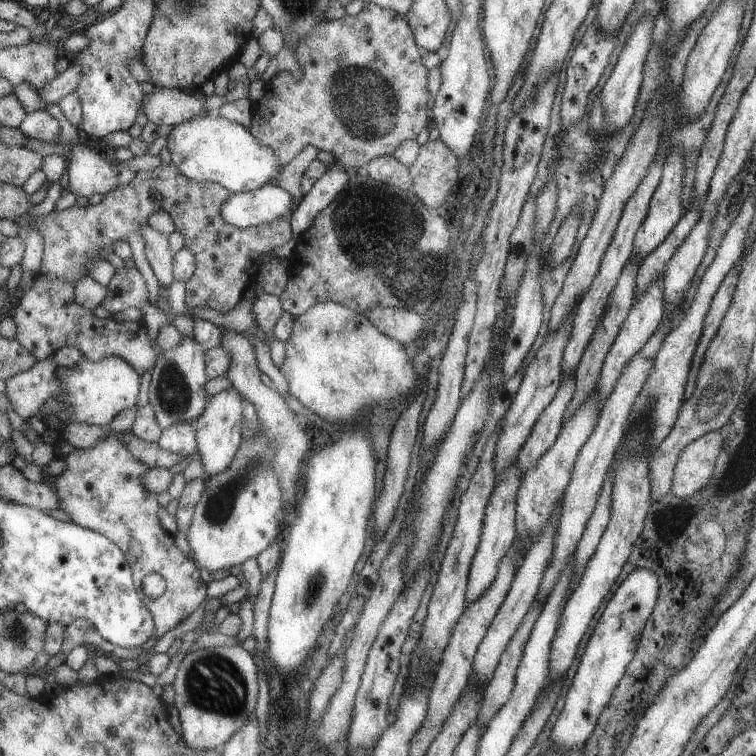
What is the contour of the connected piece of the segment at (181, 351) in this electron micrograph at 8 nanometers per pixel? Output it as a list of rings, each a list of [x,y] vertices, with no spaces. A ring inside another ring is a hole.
[[[183,336],[182,343],[172,351],[162,351],[150,374],[149,404],[161,431],[170,429],[172,422],[194,423],[209,406],[205,385],[207,378],[206,351],[195,340]]]

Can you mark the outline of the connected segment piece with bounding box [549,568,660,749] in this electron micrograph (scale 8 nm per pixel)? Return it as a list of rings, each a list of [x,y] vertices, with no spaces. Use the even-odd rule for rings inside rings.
[[[646,568],[636,569],[626,580],[615,586],[604,604],[605,609],[598,616],[597,626],[578,664],[574,681],[567,691],[562,713],[549,737],[550,745],[563,749],[580,749],[584,746],[586,738],[596,728],[602,710],[608,706],[612,694],[623,681],[628,664],[636,655],[641,633],[652,612],[658,607],[658,594],[658,576],[656,572]]]

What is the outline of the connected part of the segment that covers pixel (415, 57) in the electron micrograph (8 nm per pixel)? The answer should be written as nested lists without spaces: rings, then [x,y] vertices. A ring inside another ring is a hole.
[[[368,5],[358,15],[347,15],[342,19],[326,20],[319,23],[319,26],[308,36],[299,40],[295,50],[295,60],[304,72],[302,80],[296,81],[291,73],[286,71],[278,72],[269,83],[265,84],[264,96],[260,98],[252,109],[251,134],[258,140],[260,146],[272,150],[280,165],[287,165],[299,153],[308,146],[316,148],[319,152],[326,152],[334,156],[338,162],[346,167],[358,168],[365,171],[366,167],[377,157],[393,155],[402,142],[416,140],[416,136],[426,128],[428,124],[428,106],[426,102],[430,100],[428,92],[428,70],[423,64],[423,50],[415,42],[414,32],[408,27],[407,20],[395,11],[385,10],[382,7]]]

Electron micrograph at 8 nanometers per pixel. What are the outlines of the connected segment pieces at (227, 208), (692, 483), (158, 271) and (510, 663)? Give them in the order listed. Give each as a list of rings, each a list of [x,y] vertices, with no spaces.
[[[274,181],[246,193],[232,193],[221,207],[221,215],[239,228],[266,225],[291,215],[297,200]]]
[[[709,431],[693,441],[677,462],[671,493],[676,494],[677,498],[688,499],[708,486],[723,443],[723,435],[719,431]]]
[[[146,222],[140,233],[146,243],[146,257],[154,270],[162,289],[169,289],[173,279],[173,257],[169,247],[168,236],[153,230]]]
[[[535,599],[518,631],[511,637],[506,649],[502,652],[500,661],[495,667],[493,678],[485,686],[482,709],[477,719],[478,724],[483,728],[483,732],[496,712],[503,708],[503,705],[509,700],[514,687],[516,670],[522,659],[525,645],[528,643],[535,623],[539,620],[542,612],[543,604]]]

